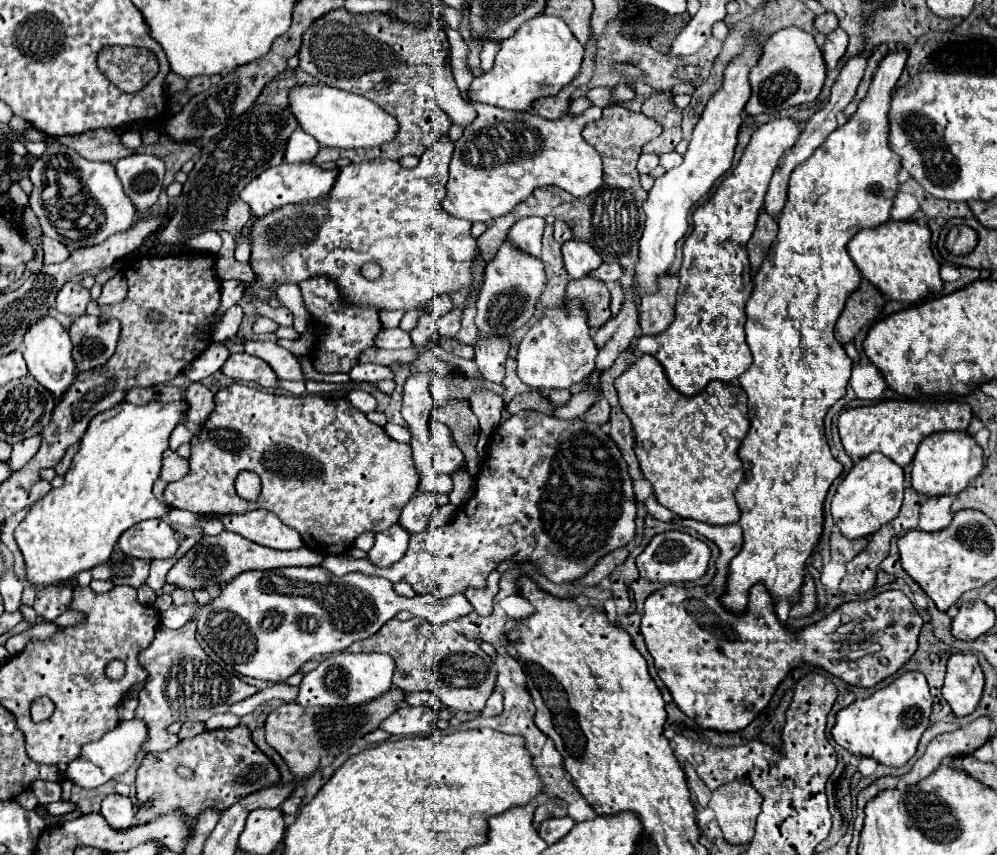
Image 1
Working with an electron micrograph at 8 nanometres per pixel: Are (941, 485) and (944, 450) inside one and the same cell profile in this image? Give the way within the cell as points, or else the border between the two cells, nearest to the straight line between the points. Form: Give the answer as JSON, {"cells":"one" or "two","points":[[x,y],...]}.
{"cells":"one","points":[[938,468]]}

